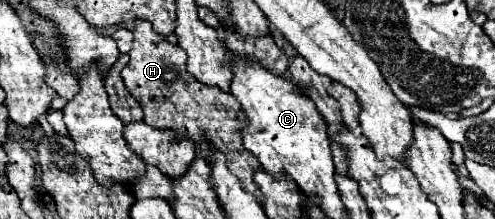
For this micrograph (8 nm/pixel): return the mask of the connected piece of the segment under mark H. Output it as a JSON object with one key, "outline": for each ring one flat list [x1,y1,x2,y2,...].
{"outline":[[135,20,133,24,133,46,129,52,131,60,123,68,121,76,127,90,141,104,145,122,153,128,171,128,179,136,195,140,195,144,199,144,205,134,211,146,227,156,227,166,241,180,243,188,251,194,257,194,253,172,259,168,259,160,255,160,255,156,251,156,243,148,239,136,243,114,237,100,227,92,223,94,217,86,203,86,199,80,195,80,187,72,187,56,183,54,183,50,177,44,171,44,163,36,155,34,151,22]]}

